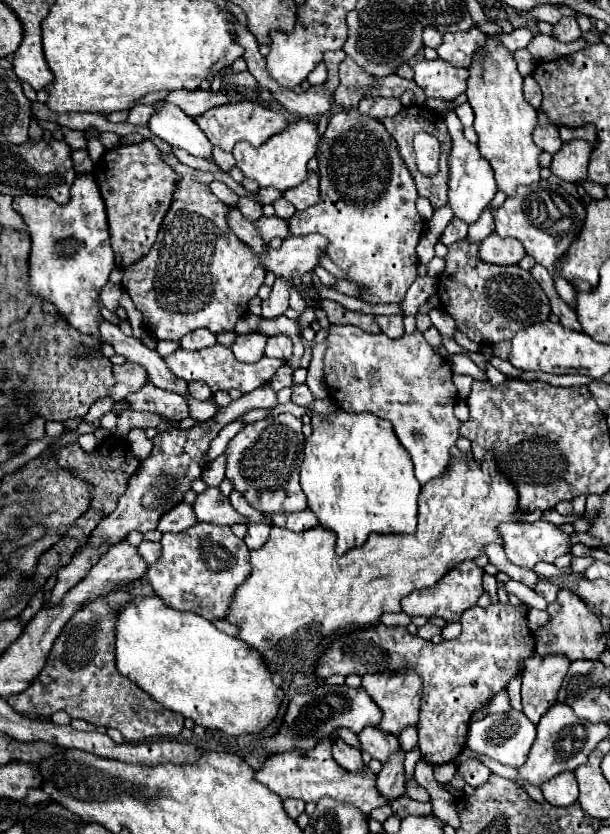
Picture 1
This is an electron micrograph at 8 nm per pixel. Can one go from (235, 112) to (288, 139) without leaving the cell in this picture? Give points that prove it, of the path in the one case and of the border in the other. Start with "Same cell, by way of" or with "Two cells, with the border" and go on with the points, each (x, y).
Two cells, with the border (232, 152), (236, 143), (239, 142), (248, 142), (251, 146), (261, 147), (268, 139), (280, 134), (280, 131), (283, 131), (289, 123)

